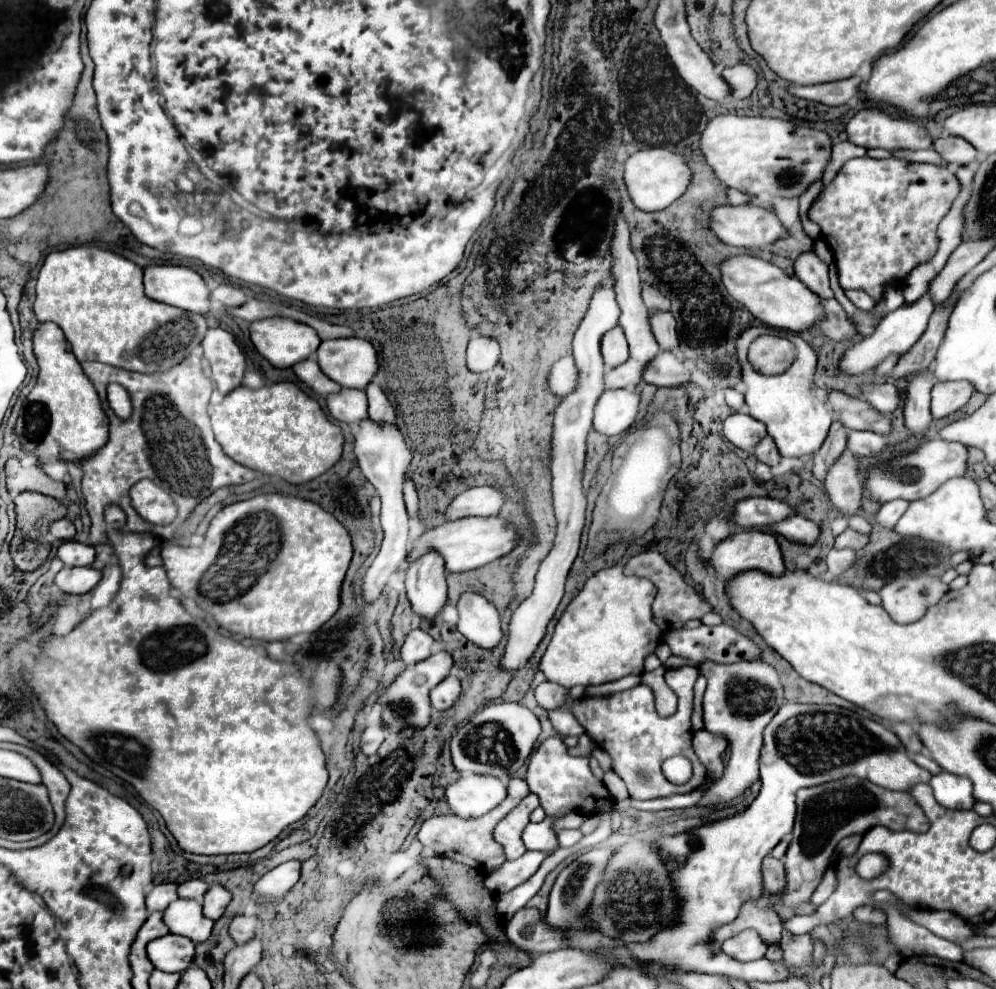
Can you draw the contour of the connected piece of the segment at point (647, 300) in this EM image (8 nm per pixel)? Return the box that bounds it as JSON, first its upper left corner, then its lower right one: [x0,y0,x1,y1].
[642,284,670,318]

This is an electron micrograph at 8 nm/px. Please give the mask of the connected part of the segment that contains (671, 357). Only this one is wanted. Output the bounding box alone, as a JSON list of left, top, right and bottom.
[644,352,692,386]

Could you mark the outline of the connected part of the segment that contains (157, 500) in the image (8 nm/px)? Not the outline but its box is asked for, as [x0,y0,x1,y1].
[130,480,176,524]

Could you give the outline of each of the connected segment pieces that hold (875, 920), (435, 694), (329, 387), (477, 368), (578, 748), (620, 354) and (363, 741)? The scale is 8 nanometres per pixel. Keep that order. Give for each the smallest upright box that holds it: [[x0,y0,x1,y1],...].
[[854,908,886,926],[430,676,460,710],[292,360,340,394],[466,334,500,374],[568,733,596,756],[602,326,628,366],[360,722,386,756]]

